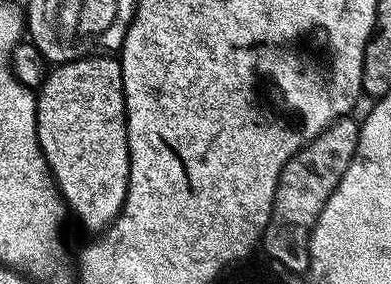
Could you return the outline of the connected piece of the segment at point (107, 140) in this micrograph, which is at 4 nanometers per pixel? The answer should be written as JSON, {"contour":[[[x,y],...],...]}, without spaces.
{"contour":[[[90,55],[79,61],[66,61],[50,68],[37,94],[37,142],[57,183],[68,212],[77,216],[85,229],[104,231],[121,214],[129,186],[129,132],[125,112],[123,71],[113,55]]]}

